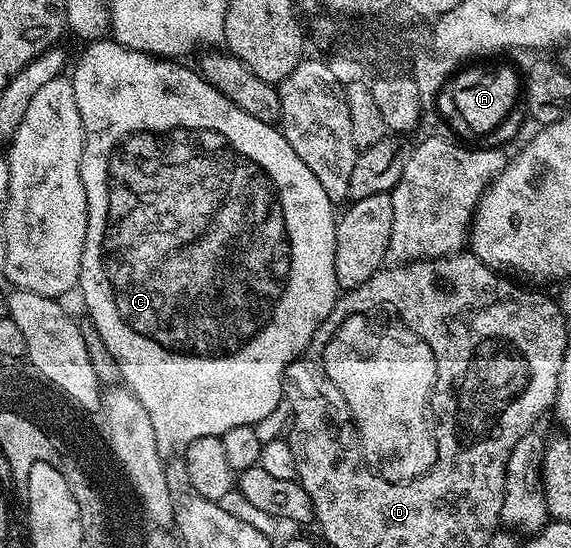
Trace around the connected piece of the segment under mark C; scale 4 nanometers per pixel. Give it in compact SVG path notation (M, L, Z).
M112 38L93 40L87 45L88 48L76 60L76 69L70 72L70 79L74 86L74 98L78 101L78 114L82 114L82 126L84 127L84 145L82 146L82 162L80 173L82 174L82 186L86 190L86 202L88 203L88 225L86 226L86 242L82 250L82 262L80 263L80 282L78 292L84 295L84 304L88 307L87 319L98 326L98 334L102 334L102 342L106 342L106 350L114 354L114 358L120 367L120 380L133 396L136 396L142 406L146 406L146 414L150 414L150 422L154 426L154 438L158 442L158 452L164 452L164 456L176 456L184 444L192 444L198 438L207 436L224 436L226 430L234 426L246 426L247 424L259 425L259 420L264 420L279 404L282 404L282 389L280 377L284 374L284 368L297 356L304 355L308 350L308 343L312 335L318 330L318 326L329 316L338 304L338 285L334 274L334 246L336 245L336 221L337 213L330 198L326 198L326 190L318 183L318 178L310 171L310 166L294 154L294 146L286 142L279 127L258 122L258 118L250 118L246 110L242 110L230 98L226 98L210 82L206 82L195 67L187 68L184 62L177 62L172 58L161 58L148 55L144 52L136 52L124 45L117 44Z

